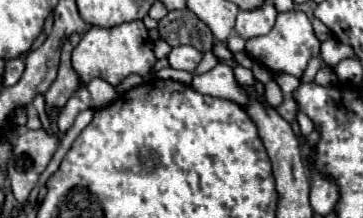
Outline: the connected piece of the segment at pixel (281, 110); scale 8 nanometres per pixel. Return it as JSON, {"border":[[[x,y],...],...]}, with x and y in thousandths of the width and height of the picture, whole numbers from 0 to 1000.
{"border":[[[796,445],[796,454],[785,454],[763,500],[758,500],[785,555],[813,555],[813,518],[824,509],[824,491],[818,491],[818,472],[813,472],[813,454],[807,445]]]}

